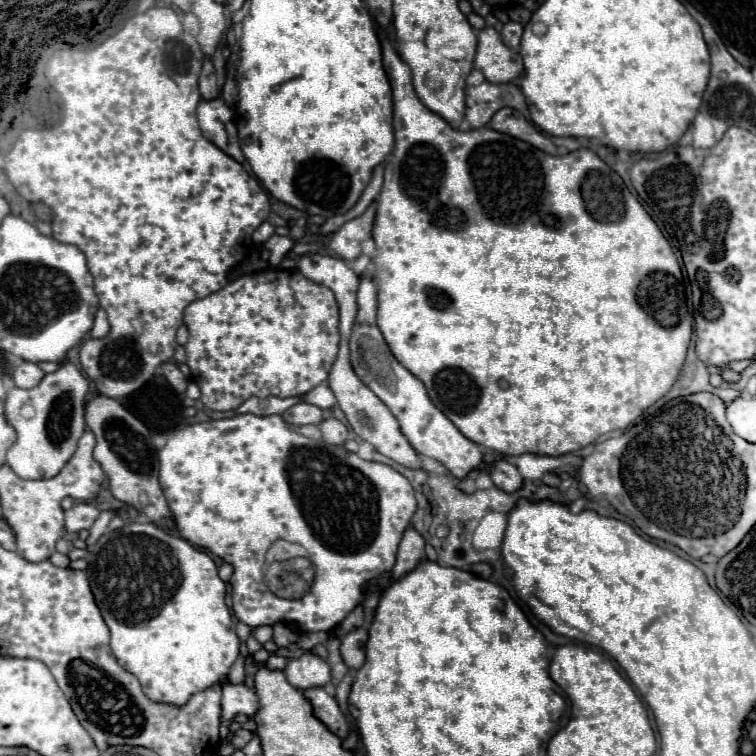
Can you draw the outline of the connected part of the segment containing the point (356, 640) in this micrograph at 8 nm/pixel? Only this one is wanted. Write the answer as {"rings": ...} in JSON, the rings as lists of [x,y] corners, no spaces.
{"rings":[[[364,628],[354,630],[350,634],[346,634],[346,638],[342,638],[340,644],[340,656],[344,660],[344,664],[348,668],[358,670],[364,664],[364,644],[368,640],[368,634]]]}

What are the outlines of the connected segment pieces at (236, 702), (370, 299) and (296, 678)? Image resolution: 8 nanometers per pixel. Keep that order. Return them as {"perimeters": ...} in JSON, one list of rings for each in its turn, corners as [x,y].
{"perimeters":[[[[244,684],[222,686],[222,726],[228,726],[236,714],[254,716],[258,710],[258,696]]],[[[368,276],[360,278],[356,322],[376,322],[376,286]]],[[[316,654],[290,658],[284,668],[284,674],[286,674],[286,680],[300,690],[324,686],[330,682],[330,666]]]]}

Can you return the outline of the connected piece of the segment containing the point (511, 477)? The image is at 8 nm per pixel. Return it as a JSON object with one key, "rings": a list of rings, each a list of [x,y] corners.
{"rings":[[[500,460],[494,466],[490,466],[490,472],[488,474],[490,474],[492,482],[496,484],[496,488],[502,488],[508,494],[520,490],[520,486],[522,486],[522,476],[520,476],[518,468],[512,466],[506,460]]]}

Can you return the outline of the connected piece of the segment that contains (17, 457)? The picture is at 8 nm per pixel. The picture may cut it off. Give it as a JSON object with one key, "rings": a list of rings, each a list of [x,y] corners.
{"rings":[[[62,362],[56,372],[46,374],[42,382],[30,390],[10,388],[4,404],[6,422],[16,430],[16,442],[6,454],[6,464],[20,478],[52,478],[56,476],[76,450],[78,438],[84,434],[84,404],[88,400],[88,380],[72,364]]]}

